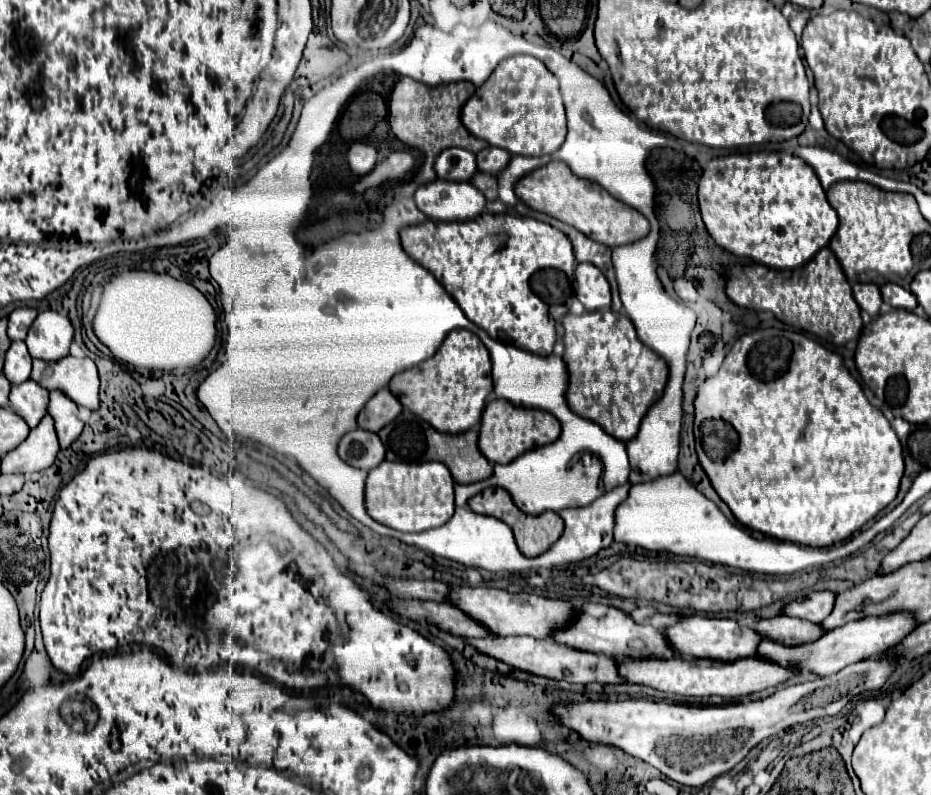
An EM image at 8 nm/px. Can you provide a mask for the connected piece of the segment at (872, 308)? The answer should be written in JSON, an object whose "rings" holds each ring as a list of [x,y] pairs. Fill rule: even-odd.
{"rings":[[[855,283],[853,285],[853,295],[855,295],[855,301],[857,305],[867,311],[871,317],[875,317],[879,313],[879,307],[881,307],[881,293],[879,293],[879,287],[877,285],[865,285],[865,283]]]}

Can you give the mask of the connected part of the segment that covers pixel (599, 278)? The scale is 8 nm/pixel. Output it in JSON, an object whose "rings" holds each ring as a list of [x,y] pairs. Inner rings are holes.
{"rings":[[[577,263],[575,281],[577,281],[577,299],[583,303],[587,311],[597,311],[611,305],[609,283],[603,277],[603,273],[595,269],[595,265]]]}

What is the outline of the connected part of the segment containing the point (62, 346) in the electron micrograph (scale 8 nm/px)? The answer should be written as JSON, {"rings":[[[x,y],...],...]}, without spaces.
{"rings":[[[57,311],[39,313],[25,339],[29,355],[45,363],[55,363],[67,357],[71,341],[73,341],[71,321]]]}

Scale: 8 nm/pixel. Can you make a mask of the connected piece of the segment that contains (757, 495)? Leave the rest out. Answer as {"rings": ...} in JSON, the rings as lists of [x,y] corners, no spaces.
{"rings":[[[773,327],[773,329],[755,329],[751,333],[741,335],[733,343],[731,351],[727,353],[721,369],[713,377],[707,377],[705,383],[699,387],[693,405],[695,405],[695,437],[703,449],[703,451],[697,449],[699,463],[707,473],[717,495],[727,503],[727,507],[733,511],[737,521],[741,521],[749,529],[761,531],[767,537],[781,539],[781,541],[791,541],[791,543],[809,545],[809,547],[829,547],[851,537],[855,531],[859,531],[867,521],[871,521],[881,509],[885,509],[897,497],[899,481],[903,477],[903,449],[895,431],[891,429],[885,415],[867,401],[861,385],[843,367],[841,355],[825,349],[805,333]]]}

